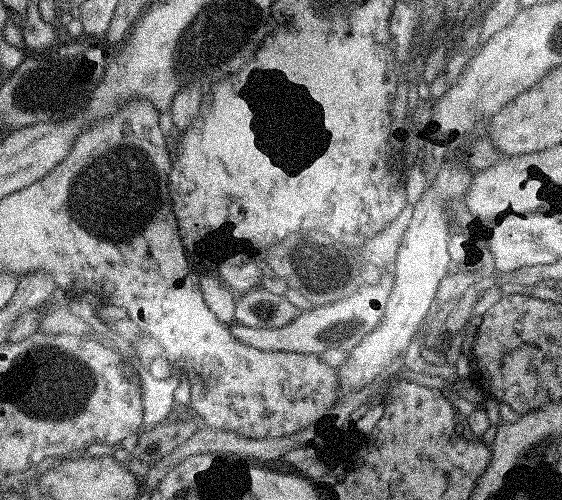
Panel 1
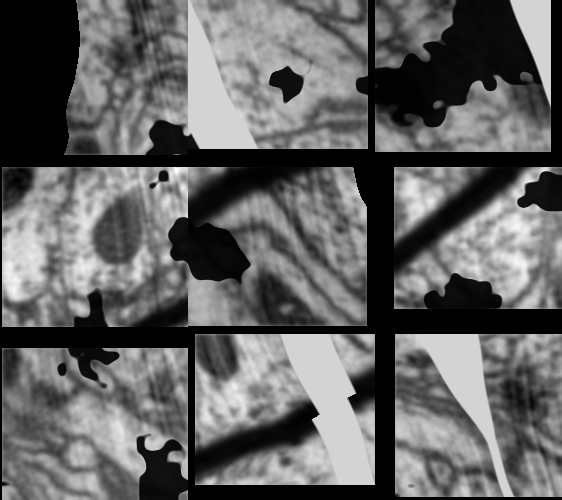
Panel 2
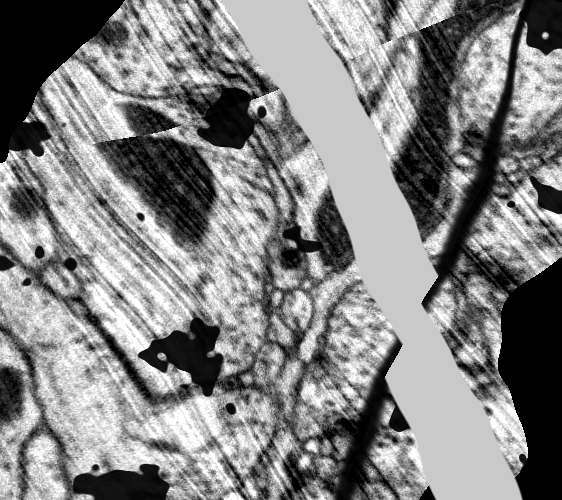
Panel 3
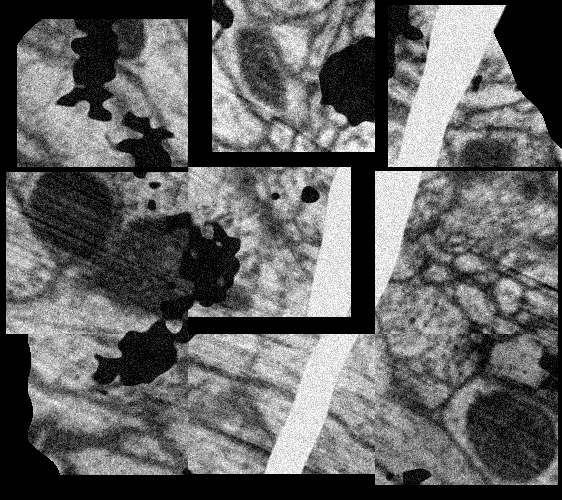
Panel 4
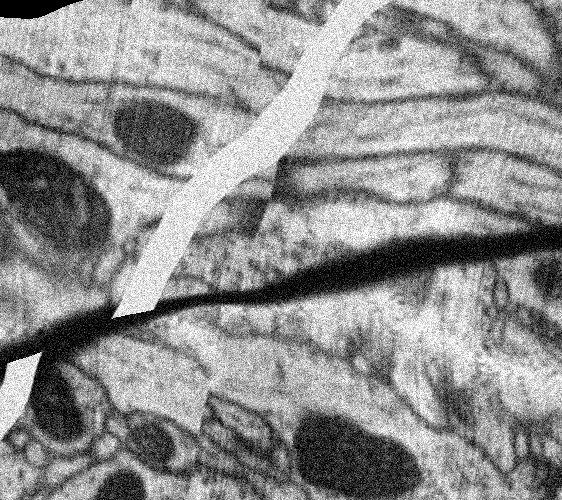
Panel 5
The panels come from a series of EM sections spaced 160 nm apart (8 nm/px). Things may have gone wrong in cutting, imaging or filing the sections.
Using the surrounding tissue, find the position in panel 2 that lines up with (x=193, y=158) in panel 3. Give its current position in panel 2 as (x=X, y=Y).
(x=531, y=127)

